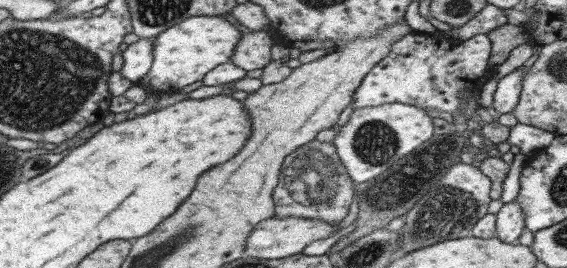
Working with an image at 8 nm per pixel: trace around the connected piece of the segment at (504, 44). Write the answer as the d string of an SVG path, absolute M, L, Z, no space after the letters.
M512 24L501 25L487 35L492 43L491 58L489 58L487 70L490 70L491 67L503 65L512 49L515 49L518 45L523 45L530 39L527 29Z

